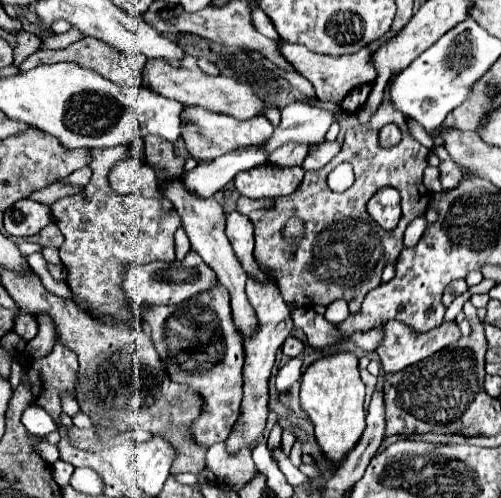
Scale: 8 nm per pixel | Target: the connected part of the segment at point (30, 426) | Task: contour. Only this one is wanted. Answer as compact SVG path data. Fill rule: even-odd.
M28 406L22 414L22 424L26 426L26 430L34 436L48 436L52 430L56 430L56 424L50 420L50 416L38 408L38 406Z

